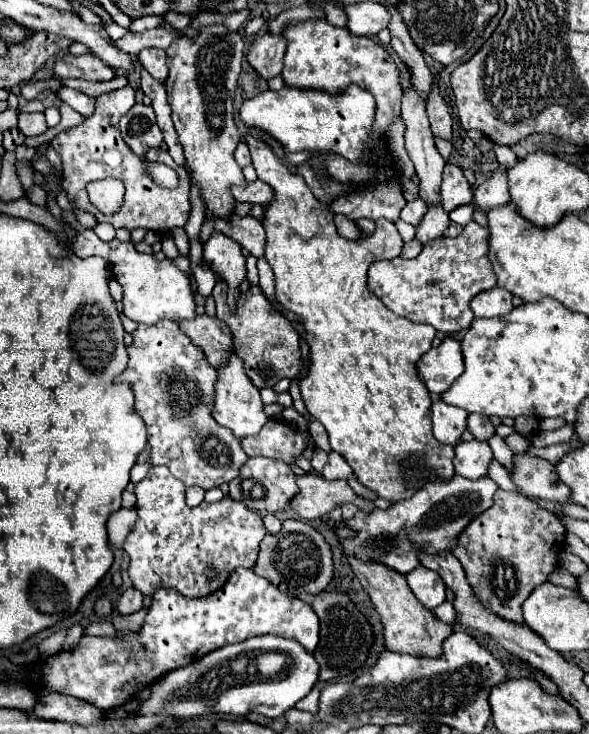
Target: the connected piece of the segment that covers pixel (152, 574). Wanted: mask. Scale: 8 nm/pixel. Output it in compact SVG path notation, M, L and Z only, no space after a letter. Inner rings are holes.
M166 466L150 468L148 476L136 486L136 498L138 498L136 502L138 520L134 532L124 542L124 550L130 554L130 568L128 568L130 580L144 596L152 596L160 588L174 588L188 598L202 598L222 588L234 568L256 566L260 542L266 536L266 528L262 524L262 516L242 506L242 502L222 498L220 502L214 504L202 502L196 508L188 508L184 502L182 482L178 482L166 470Z

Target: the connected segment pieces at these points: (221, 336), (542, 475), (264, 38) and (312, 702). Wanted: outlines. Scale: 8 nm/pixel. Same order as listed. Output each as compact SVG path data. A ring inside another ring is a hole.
M204 314L196 316L190 322L178 322L178 324L182 326L182 332L190 336L194 346L198 346L204 352L206 360L214 368L222 368L228 362L228 358L236 354L230 328L222 320Z
M528 454L514 456L516 468L510 478L520 488L522 494L530 498L544 498L544 500L556 500L566 502L566 486L558 482L554 474L554 466L542 458L530 458Z
M262 32L254 38L250 50L248 50L248 62L250 66L262 76L262 78L274 78L282 72L282 56L286 52L286 40L280 34Z
M314 688L310 690L310 694L306 698L302 698L302 702L298 702L298 710L302 712L310 712L310 714L316 714L318 712L318 704L320 704L320 690Z

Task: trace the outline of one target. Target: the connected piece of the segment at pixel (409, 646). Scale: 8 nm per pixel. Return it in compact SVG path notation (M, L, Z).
M354 554L348 556L348 564L354 570L356 578L360 580L362 588L370 594L374 608L382 616L386 648L390 652L410 654L414 658L440 658L442 642L452 634L452 626L434 618L434 614L418 602L418 598L408 588L406 576L380 562L364 562L364 560L356 558Z

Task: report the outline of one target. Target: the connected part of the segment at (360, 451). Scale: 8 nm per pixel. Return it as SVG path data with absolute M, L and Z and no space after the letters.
M246 136L244 138L248 148L250 148L250 154L252 154L252 166L258 170L258 180L266 182L272 190L274 190L274 198L268 202L268 206L264 208L264 218L260 220L264 230L266 230L266 250L264 250L264 258L266 262L270 264L272 272L274 272L274 288L276 288L276 300L286 308L286 310L292 310L296 316L298 316L298 322L304 326L306 330L306 344L310 348L310 372L308 376L300 382L300 394L302 394L302 400L308 408L308 412L326 428L328 432L328 438L330 438L330 446L354 468L354 474L356 478L370 490L374 490L380 498L386 498L386 500L392 500L392 502L398 502L398 500L406 500L410 498L414 492L418 492L422 488L424 482L430 480L430 464L434 460L436 464L436 478L440 480L450 480L454 476L454 466L452 466L452 458L454 458L454 448L452 446L442 446L434 436L432 436L432 422L430 422L430 392L426 390L426 386L420 382L420 378L416 376L416 362L418 362L418 356L426 354L430 348L432 348L432 340L436 336L436 330L430 326L430 324L414 324L402 316L396 316L392 310L388 310L382 300L378 300L370 290L368 290L368 266L376 260L388 260L388 258L396 258L402 250L402 238L396 230L396 226L384 218L378 218L376 220L376 230L372 236L364 236L364 238L358 238L358 240L346 240L338 234L336 226L334 226L334 212L330 210L328 204L322 204L314 194L312 190L308 188L308 184L304 182L302 176L298 174L292 174L288 170L288 166L284 164L284 160L280 160L272 148L262 142L260 138L256 136Z

